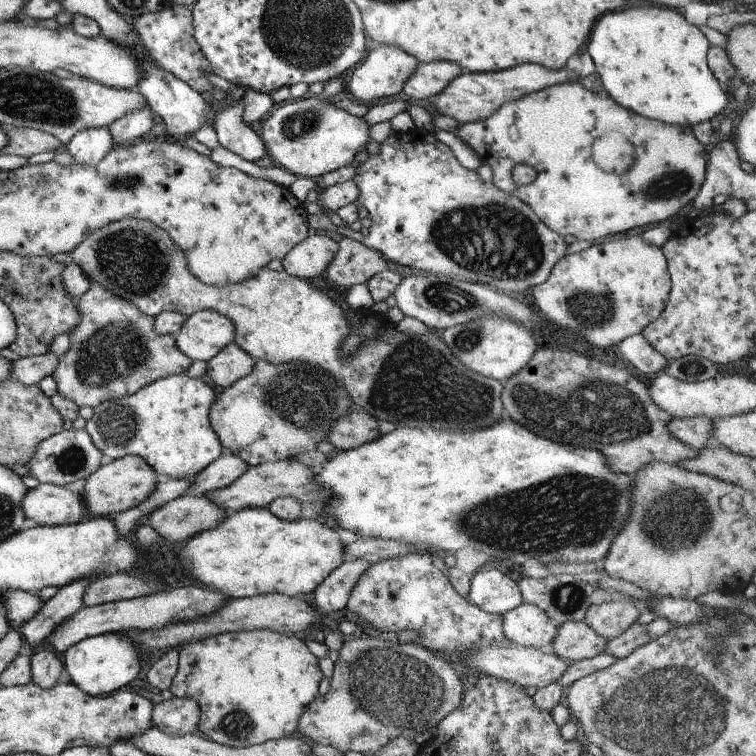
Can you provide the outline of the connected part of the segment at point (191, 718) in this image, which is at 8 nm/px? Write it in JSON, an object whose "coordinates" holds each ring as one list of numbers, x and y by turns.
{"coordinates":[[172,697,153,706,153,726,164,734,179,737,197,729,201,708,191,698]]}

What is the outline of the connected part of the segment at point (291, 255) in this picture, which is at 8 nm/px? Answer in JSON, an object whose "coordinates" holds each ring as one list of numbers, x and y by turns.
{"coordinates":[[317,232,292,247,281,260,283,270,301,279,324,274,338,252,340,243,334,235]]}

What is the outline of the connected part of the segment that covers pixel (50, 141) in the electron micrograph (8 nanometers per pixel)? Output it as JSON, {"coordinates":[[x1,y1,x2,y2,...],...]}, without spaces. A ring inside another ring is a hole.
{"coordinates":[[1,126,9,136,9,143,1,154,18,154,18,156,34,156,40,152,58,152,63,148,62,142,50,133,28,127]]}

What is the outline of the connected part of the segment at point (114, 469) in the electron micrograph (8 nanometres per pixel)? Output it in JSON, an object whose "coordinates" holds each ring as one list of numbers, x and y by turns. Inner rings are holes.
{"coordinates":[[126,455,115,461,109,461,94,471,84,484,83,502,89,517,117,515,137,507,146,500,156,488,156,473,151,466,138,455]]}

